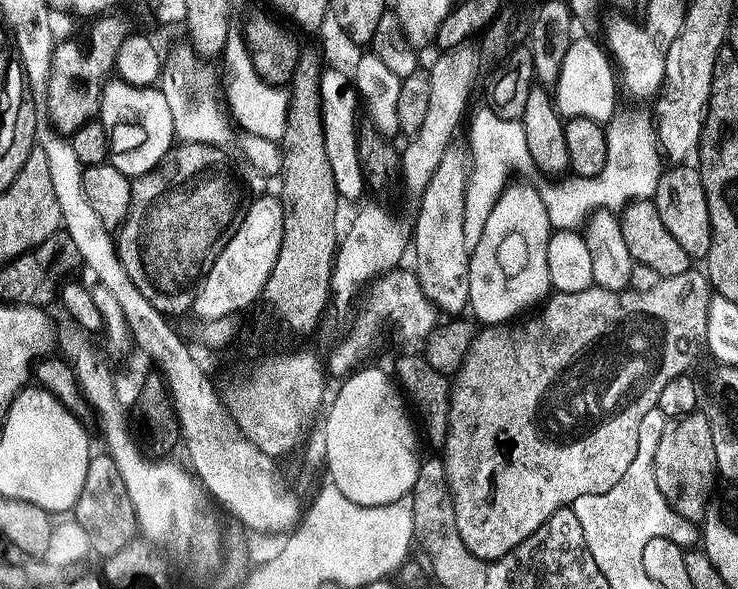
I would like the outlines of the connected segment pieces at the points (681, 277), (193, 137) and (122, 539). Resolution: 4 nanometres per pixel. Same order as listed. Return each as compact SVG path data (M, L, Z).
M699 270L660 278L657 285L645 293L633 290L611 292L593 286L578 294L562 292L553 295L535 315L528 318L533 320L488 326L477 335L466 362L451 381L453 384L448 401L448 436L442 445L442 459L448 475L447 484L452 492L454 510L457 512L458 534L462 536L466 550L470 550L474 558L489 562L501 560L506 554L522 546L522 542L530 539L551 516L558 514L558 510L572 508L578 498L607 497L612 491L615 493L619 489L626 478L626 470L634 466L640 435L646 430L647 424L644 423L647 422L648 415L655 413L660 407L662 390L666 390L666 386L670 386L674 378L689 375L700 351L701 354L705 351L707 316L713 297L712 281Z
M184 44L174 47L169 56L167 53L160 83L161 92L174 115L176 137L181 143L227 149L226 146L235 143L236 135L234 136L235 129L231 119L222 112L224 104L219 87L218 90L216 88L216 74L191 45Z
M110 454L93 455L86 486L82 486L82 494L74 509L74 519L82 530L86 530L92 547L92 556L107 558L114 554L122 554L126 546L137 543L140 523L134 510L134 502L130 502L130 490L126 490L126 478L122 478L122 470L118 470L118 462Z

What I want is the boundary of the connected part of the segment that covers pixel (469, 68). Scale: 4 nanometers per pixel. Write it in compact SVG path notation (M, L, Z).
M472 46L441 51L436 65L430 68L430 110L426 113L426 123L416 136L411 137L409 146L398 160L399 175L404 175L404 188L413 198L423 196L442 154L453 143L452 134L464 120L472 90L479 75L479 54Z

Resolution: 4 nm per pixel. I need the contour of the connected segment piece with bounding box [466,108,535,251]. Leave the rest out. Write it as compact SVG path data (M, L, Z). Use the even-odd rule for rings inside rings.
M484 108L475 116L470 128L468 149L470 171L466 198L466 242L468 250L472 251L481 242L490 214L511 181L510 174L513 170L532 174L535 168L530 150L527 149L523 123L498 118L490 108Z

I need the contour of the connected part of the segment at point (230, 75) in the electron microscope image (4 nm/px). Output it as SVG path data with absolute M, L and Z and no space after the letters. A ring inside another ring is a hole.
M231 21L228 25L227 45L222 53L222 59L224 59L224 74L226 76L226 90L224 86L224 100L227 107L232 108L230 110L233 121L239 126L241 131L250 134L263 135L264 133L272 134L276 128L276 120L280 123L280 126L285 125L288 120L288 113L291 110L291 95L287 89L283 87L268 84L258 75L254 70L253 60L250 58L249 48L245 44L244 28L241 21ZM266 110L276 110L276 120L272 116L266 117Z

